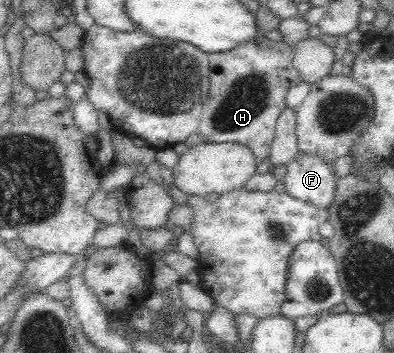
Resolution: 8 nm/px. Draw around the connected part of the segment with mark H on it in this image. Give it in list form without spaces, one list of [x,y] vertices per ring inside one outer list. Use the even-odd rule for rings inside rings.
[[[264,34],[240,42],[238,46],[221,53],[209,54],[209,95],[205,100],[197,132],[202,135],[204,143],[231,142],[248,147],[254,155],[254,161],[260,164],[269,158],[275,137],[275,123],[285,109],[284,98],[291,86],[301,82],[298,71],[292,64],[293,47],[284,41],[272,41]]]

